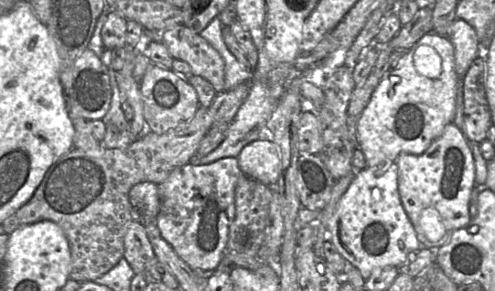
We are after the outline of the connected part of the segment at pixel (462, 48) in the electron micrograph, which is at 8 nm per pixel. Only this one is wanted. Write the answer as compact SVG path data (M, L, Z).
M456 18L453 22L448 38L454 45L455 70L458 76L456 112L453 123L466 136L466 127L463 121L464 87L463 78L473 61L478 58L479 38L476 30L466 21Z

